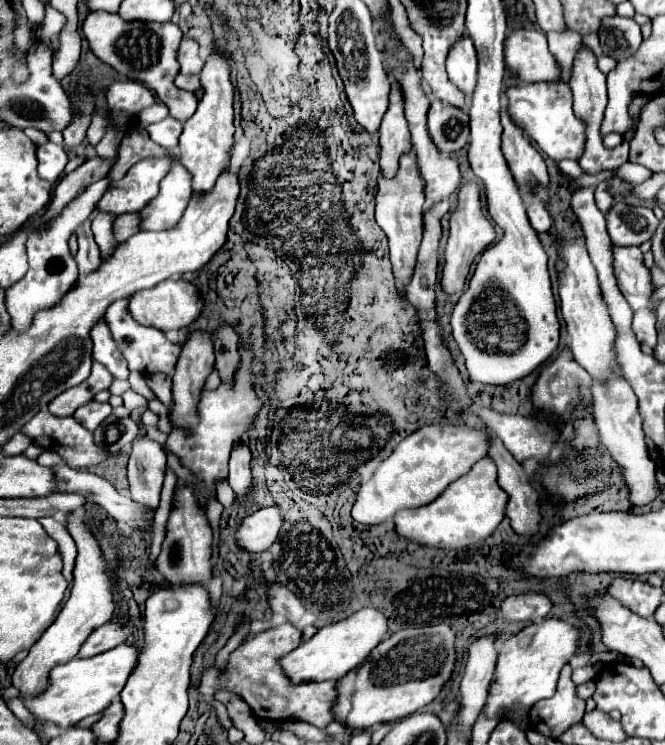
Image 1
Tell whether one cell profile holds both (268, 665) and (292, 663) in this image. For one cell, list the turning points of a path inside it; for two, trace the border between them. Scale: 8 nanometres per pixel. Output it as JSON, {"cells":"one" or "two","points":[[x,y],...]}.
{"cells":"two","points":[[303,641],[297,649],[284,655],[278,661],[286,677],[294,685],[335,681]]}

